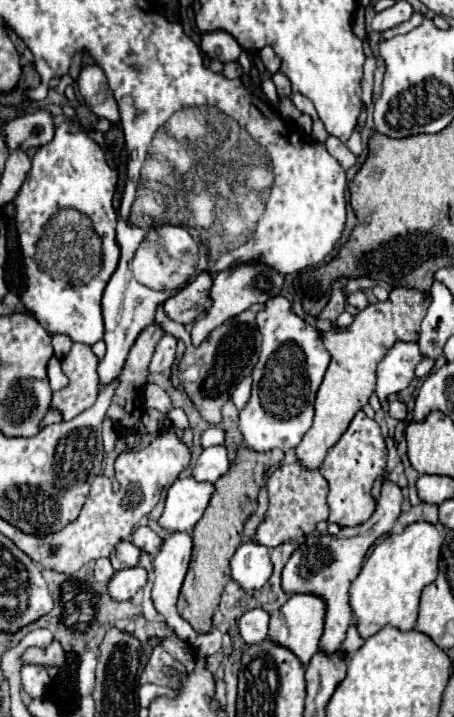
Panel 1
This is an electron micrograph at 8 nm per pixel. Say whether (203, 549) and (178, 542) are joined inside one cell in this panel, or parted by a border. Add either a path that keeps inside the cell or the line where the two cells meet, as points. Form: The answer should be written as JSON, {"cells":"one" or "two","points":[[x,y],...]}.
{"cells":"two","points":[[191,533],[193,542],[192,555],[179,593],[177,611],[194,628]]}

